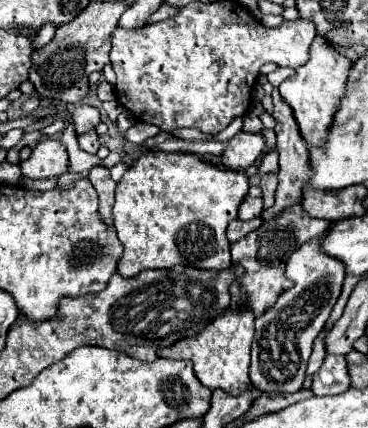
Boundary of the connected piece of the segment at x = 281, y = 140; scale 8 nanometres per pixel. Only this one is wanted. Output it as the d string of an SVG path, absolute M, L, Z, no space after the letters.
M273 88L273 106L275 106L273 118L277 120L275 134L277 134L277 150L279 150L279 186L277 186L277 194L275 194L275 206L269 210L263 210L263 214L261 214L261 218L265 222L269 222L269 218L275 218L277 214L281 214L281 210L285 210L285 206L293 206L293 204L301 202L305 178L309 178L309 150L305 148L305 142L301 140L301 134L297 130L297 122L293 118L291 108L283 102L277 88Z

